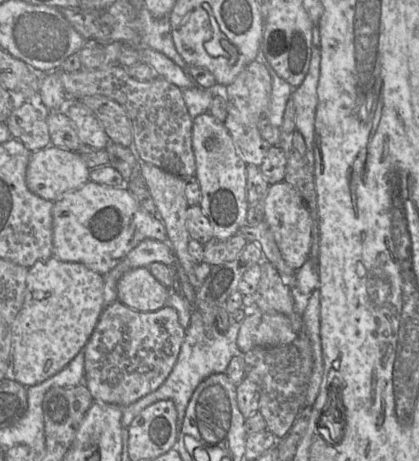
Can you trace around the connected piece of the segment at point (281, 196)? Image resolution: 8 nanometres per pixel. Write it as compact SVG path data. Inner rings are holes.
M283 180L269 186L263 205L264 221L268 224L283 259L294 270L298 270L309 258L311 246L312 217L304 199Z

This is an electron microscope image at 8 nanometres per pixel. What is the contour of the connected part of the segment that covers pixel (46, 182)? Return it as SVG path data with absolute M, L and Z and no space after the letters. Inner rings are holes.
M51 144L32 152L26 185L32 193L54 202L88 182L90 171L76 151Z

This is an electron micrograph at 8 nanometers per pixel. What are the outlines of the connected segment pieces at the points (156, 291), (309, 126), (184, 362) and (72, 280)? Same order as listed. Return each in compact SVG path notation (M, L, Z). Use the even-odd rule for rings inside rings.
M147 267L127 271L117 283L117 299L140 312L163 308L171 289L162 285Z
M314 24L312 28L312 47L309 70L303 82L291 93L295 106L295 125L305 141L306 160L314 167L313 138L316 108L318 102L317 87L320 75L321 40L320 29Z
M197 309L193 310L190 324L185 330L185 339L180 353L169 376L157 390L123 408L122 427L128 429L133 419L151 404L160 400L171 400L177 411L177 431L179 436L187 405L197 386L212 374L225 373L232 357L237 354L244 354L240 352L237 346L240 327L241 322L235 322L231 313L229 313L229 327L226 332L221 333L215 325L205 326L200 312Z
M51 256L29 268L24 303L12 324L10 376L25 387L42 383L65 368L90 339L104 310L103 275L82 263Z

